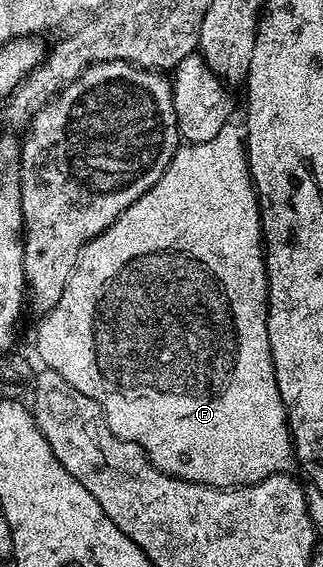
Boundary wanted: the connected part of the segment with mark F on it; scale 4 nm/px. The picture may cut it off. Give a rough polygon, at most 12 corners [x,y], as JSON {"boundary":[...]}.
{"boundary":[[245,134],[180,145],[38,321],[161,472],[296,465]]}

